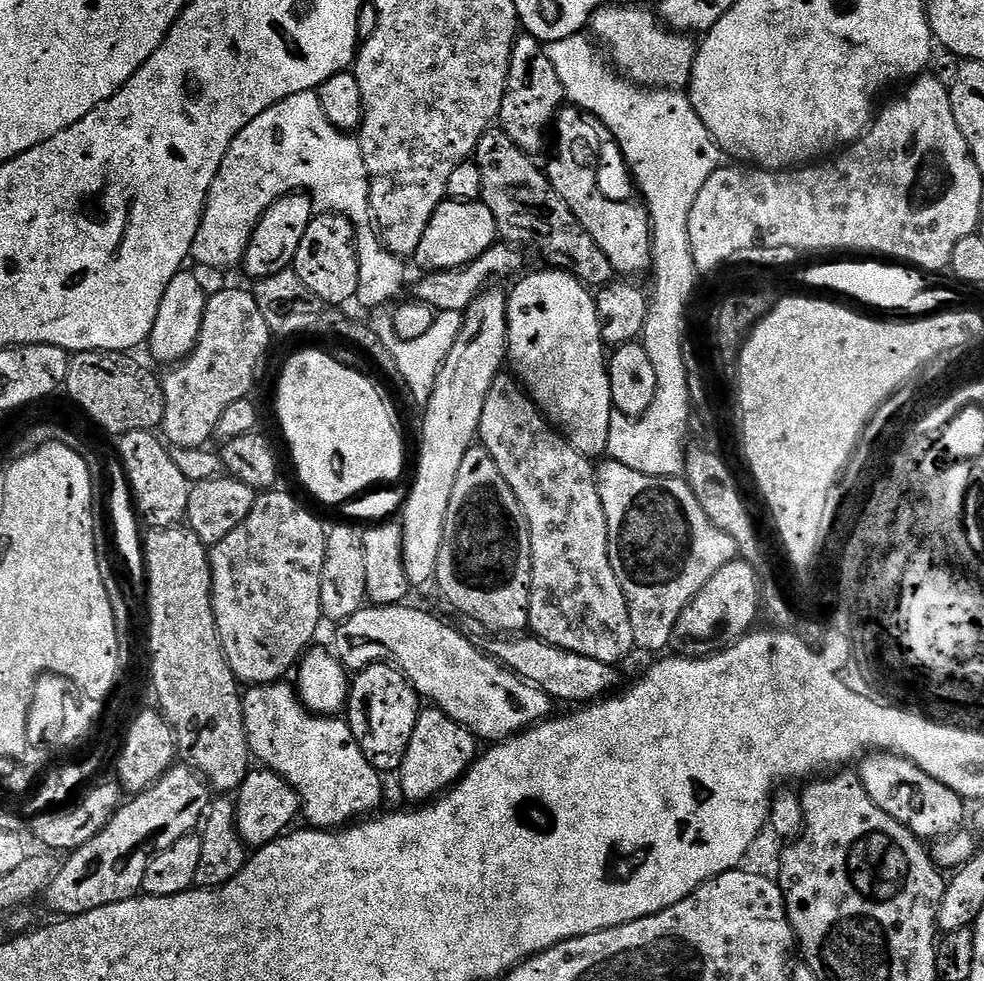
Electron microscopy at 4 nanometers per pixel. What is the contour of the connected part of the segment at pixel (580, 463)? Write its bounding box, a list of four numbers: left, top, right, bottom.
[478,374,634,665]

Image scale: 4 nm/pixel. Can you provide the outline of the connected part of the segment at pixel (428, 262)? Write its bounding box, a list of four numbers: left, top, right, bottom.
[414,198,498,272]

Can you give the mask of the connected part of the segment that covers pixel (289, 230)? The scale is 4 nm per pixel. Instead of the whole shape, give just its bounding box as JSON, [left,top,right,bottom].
[242,190,314,281]

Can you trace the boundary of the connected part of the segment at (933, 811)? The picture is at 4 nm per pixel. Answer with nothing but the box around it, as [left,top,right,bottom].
[859,754,966,842]

